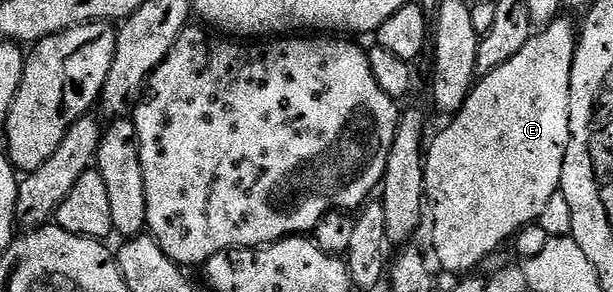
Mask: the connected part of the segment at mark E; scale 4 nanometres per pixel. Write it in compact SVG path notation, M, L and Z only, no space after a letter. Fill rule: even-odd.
M559 16L550 26L544 27L540 32L534 33L532 38L507 60L507 64L499 64L491 73L484 75L474 85L472 92L467 96L463 108L458 114L448 119L449 126L445 126L428 143L424 151L425 159L425 196L428 205L433 205L433 254L441 265L442 271L458 276L464 275L464 270L473 270L484 263L489 254L496 254L502 249L505 241L512 239L525 226L532 226L537 218L553 202L553 197L558 197L563 176L563 160L569 147L569 89L571 88L571 68L573 67L573 54L577 50L578 35L575 26Z

